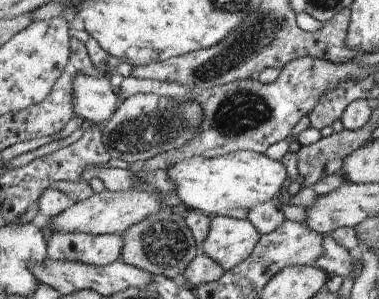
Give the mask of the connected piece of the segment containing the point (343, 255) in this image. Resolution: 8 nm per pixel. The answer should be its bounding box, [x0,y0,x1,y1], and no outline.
[314,234,362,281]

